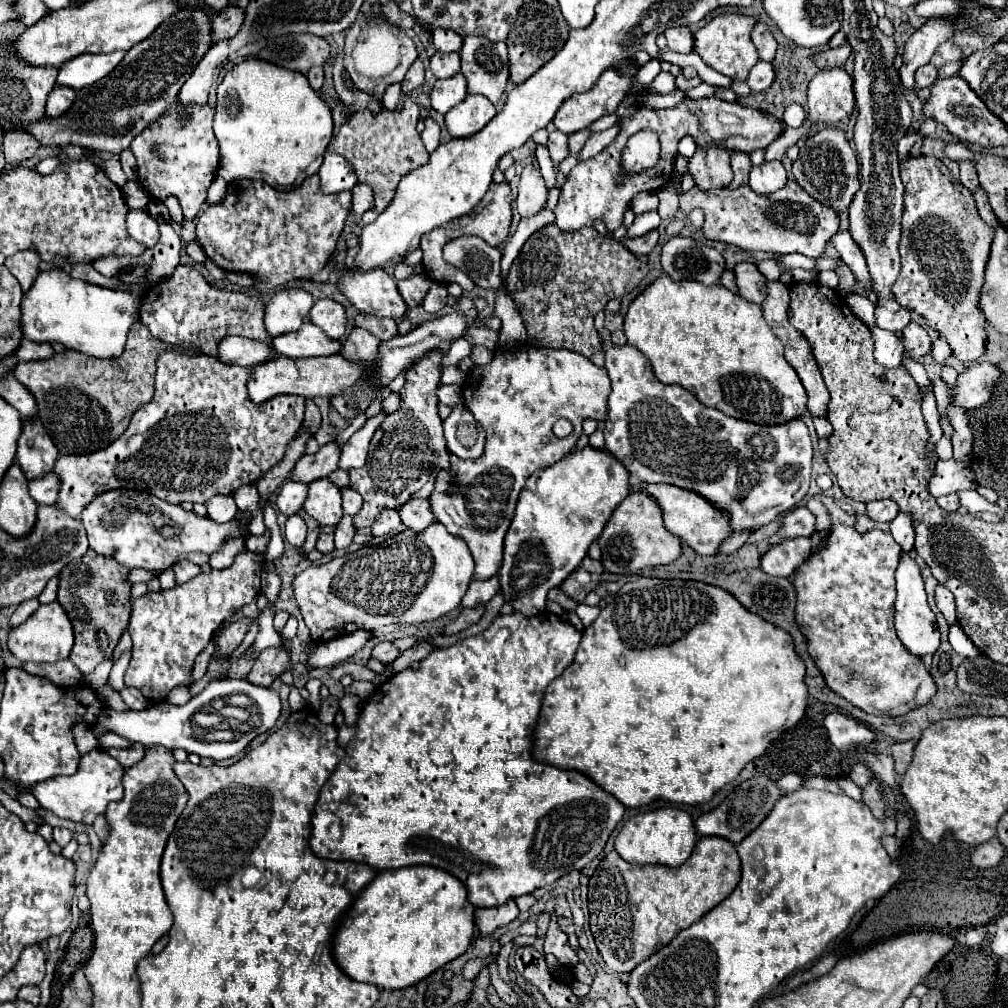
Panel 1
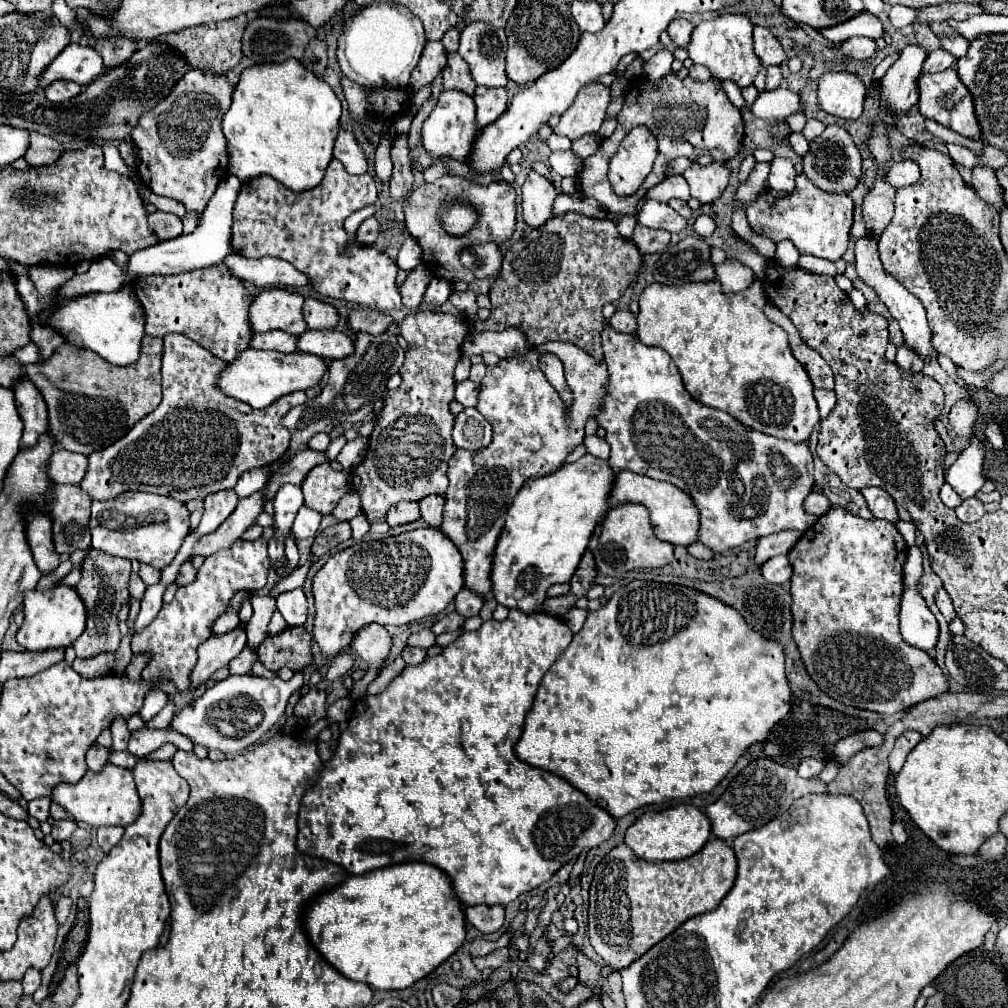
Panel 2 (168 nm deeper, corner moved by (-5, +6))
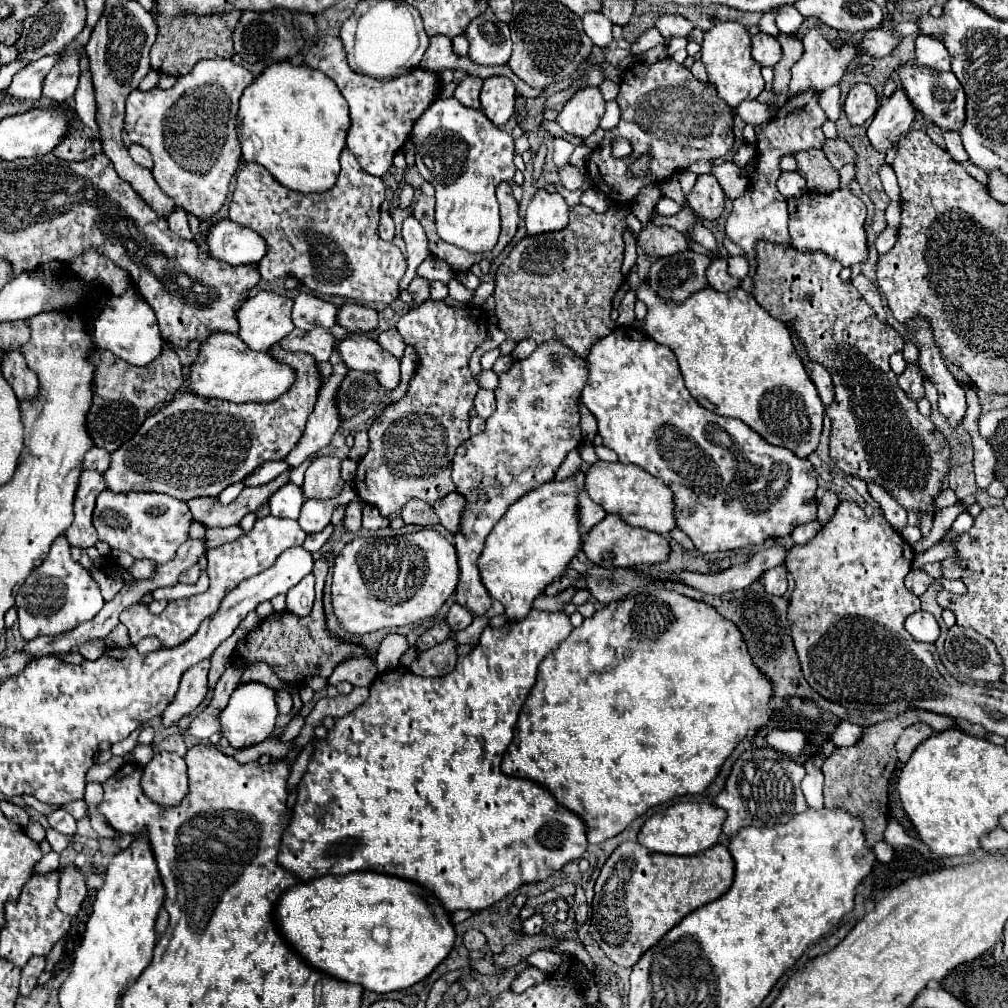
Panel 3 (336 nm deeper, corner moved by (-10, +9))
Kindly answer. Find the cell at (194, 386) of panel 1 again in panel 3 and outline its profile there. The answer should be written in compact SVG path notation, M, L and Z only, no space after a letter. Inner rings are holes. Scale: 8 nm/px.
M275 344L273 356L279 358L281 364L291 366L297 374L293 386L281 398L265 404L233 404L221 400L203 402L203 398L195 398L193 394L187 394L187 390L181 390L181 394L173 402L169 402L163 410L159 410L157 414L147 418L147 422L143 422L143 426L139 428L135 438L131 438L131 442L125 442L119 450L113 452L111 470L103 474L107 488L113 492L165 492L177 500L187 502L199 496L219 496L223 488L241 482L263 462L285 458L295 448L305 430L305 422L315 406L317 392L321 388L321 376L317 362L311 354L287 352L279 344Z

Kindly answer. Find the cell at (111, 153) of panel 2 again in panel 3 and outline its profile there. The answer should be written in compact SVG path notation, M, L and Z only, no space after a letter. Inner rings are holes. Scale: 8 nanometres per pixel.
M81 72L79 86L77 86L77 90L75 90L75 106L73 106L73 108L75 108L75 112L77 112L77 118L97 134L97 128L95 128L93 84L91 84L91 74L89 74L89 72Z

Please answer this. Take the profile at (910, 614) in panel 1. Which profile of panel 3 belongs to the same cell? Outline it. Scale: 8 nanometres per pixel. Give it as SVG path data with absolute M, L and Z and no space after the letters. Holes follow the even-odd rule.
M913 612L905 620L905 630L919 642L935 642L939 636L939 624L933 614L929 612Z

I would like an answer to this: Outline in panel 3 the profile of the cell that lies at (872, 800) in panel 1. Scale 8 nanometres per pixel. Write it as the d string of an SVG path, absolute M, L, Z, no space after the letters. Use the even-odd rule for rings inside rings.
M909 710L905 714L899 714L897 718L883 720L863 728L863 734L857 740L857 744L835 748L835 752L823 760L821 770L825 776L825 788L823 788L825 806L841 808L851 816L859 818L865 826L863 828L865 842L869 848L873 848L879 840L883 840L883 832L887 828L887 788L889 788L889 778L897 764L895 742L899 734L915 722L927 722L935 732L943 732L955 726L955 722L947 716L937 716L935 712L927 712L927 710Z

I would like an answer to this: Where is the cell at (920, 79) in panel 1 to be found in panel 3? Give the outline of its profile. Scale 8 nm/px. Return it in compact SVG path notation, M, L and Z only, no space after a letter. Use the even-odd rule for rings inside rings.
M923 34L917 36L917 64L937 72L945 72L945 70L951 70L949 58L951 56L947 48L939 40Z

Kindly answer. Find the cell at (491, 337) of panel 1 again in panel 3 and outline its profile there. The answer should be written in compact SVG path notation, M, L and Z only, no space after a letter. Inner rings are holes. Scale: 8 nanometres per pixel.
M579 204L573 206L569 212L567 230L559 230L559 234L539 234L535 238L525 236L519 244L515 244L495 276L497 286L493 296L499 316L499 328L515 342L521 342L525 338L531 338L537 344L557 340L571 348L577 356L585 358L593 342L607 336L615 328L615 322L609 318L609 314L613 296L625 282L621 276L621 264L625 252L623 232L627 228L629 212L629 208L613 204L607 212L597 214Z

